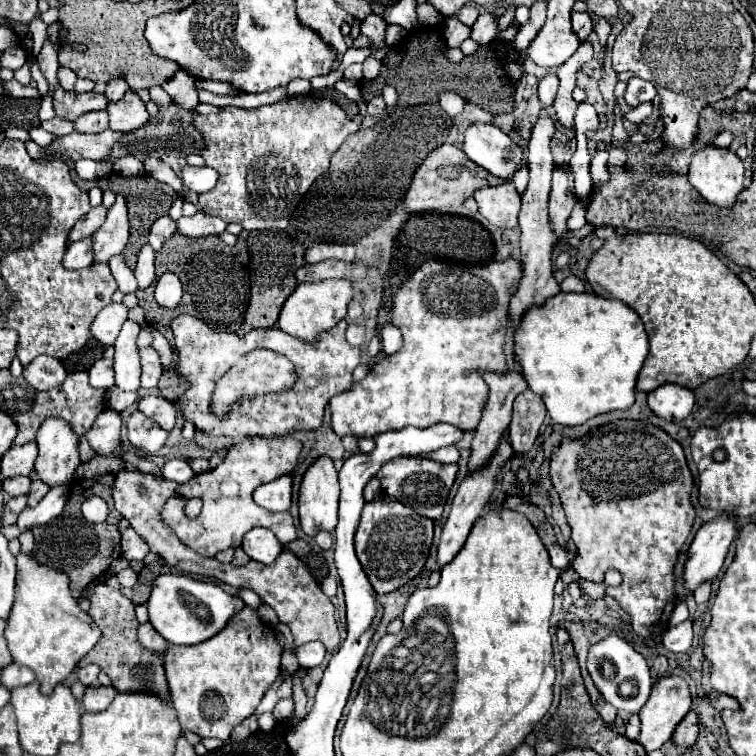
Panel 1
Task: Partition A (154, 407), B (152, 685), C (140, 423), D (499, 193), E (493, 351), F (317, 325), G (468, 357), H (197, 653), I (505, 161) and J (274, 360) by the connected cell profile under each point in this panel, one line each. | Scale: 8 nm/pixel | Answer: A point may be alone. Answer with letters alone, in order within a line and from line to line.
A
B
C
D
E G
F
H
I
J

